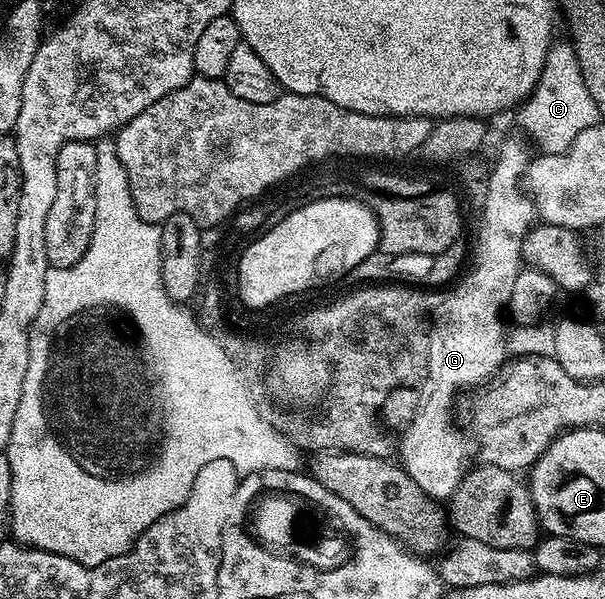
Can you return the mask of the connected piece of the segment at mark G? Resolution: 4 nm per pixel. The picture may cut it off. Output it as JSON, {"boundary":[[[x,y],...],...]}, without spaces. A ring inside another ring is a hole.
{"boundary":[[[509,138],[502,144],[497,159],[491,162],[486,203],[475,226],[477,243],[471,246],[473,267],[438,306],[436,303],[431,318],[427,393],[413,421],[399,434],[399,465],[430,500],[449,500],[467,471],[467,434],[465,430],[457,430],[453,423],[453,401],[457,393],[485,386],[507,361],[506,306],[515,278],[523,269],[521,242],[535,225],[533,199],[523,189],[525,169],[530,161],[531,153],[519,139]]]}

